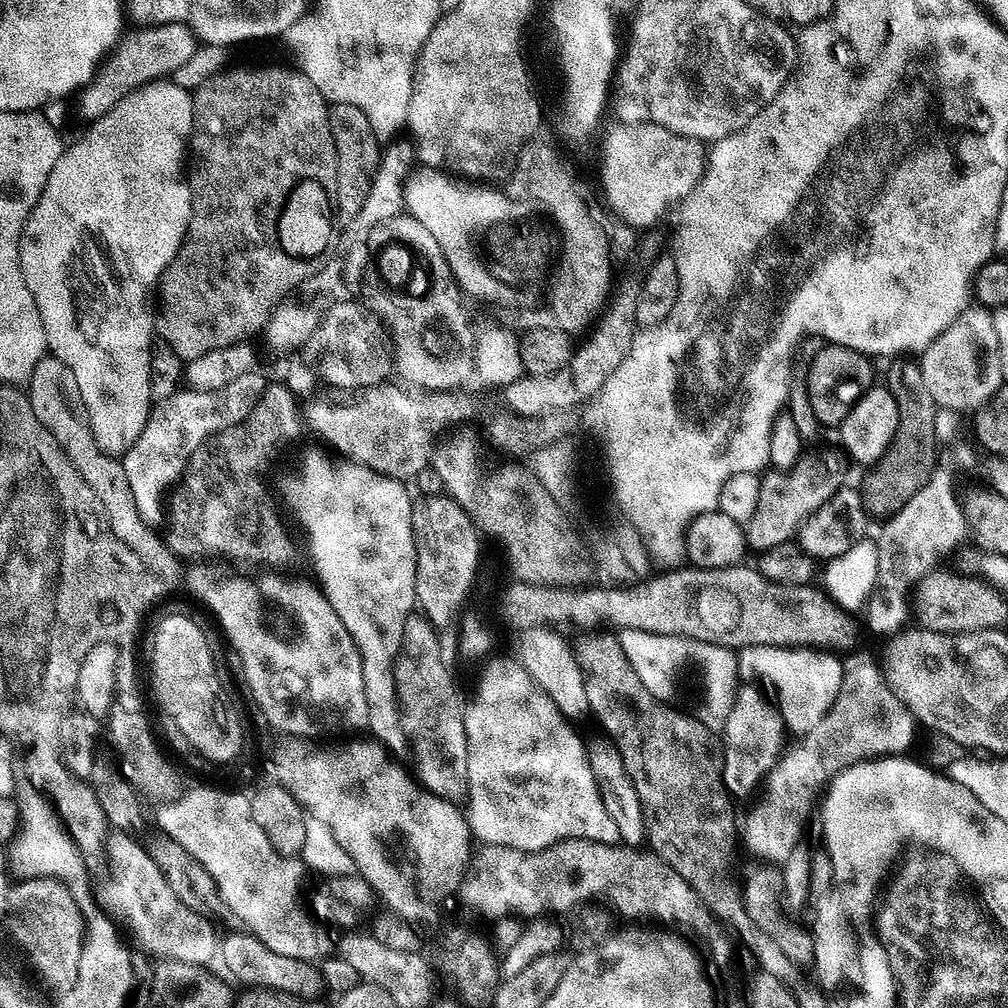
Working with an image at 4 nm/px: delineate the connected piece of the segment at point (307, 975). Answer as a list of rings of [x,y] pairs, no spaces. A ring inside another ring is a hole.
[[[232,930],[227,935],[225,940],[223,937],[219,941],[218,956],[221,961],[224,959],[223,971],[237,985],[240,983],[244,984],[240,986],[248,988],[269,988],[291,996],[301,996],[304,1000],[315,1000],[325,991],[324,980],[315,963],[298,958],[286,958],[286,954],[274,954],[274,950],[266,946],[266,942],[258,942],[258,938],[247,930]]]

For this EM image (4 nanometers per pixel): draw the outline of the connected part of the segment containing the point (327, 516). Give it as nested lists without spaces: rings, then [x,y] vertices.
[[[320,448],[306,449],[296,464],[296,472],[281,478],[280,500],[308,539],[308,556],[316,571],[315,583],[330,606],[334,606],[334,614],[342,618],[346,630],[354,638],[354,646],[358,646],[358,654],[362,658],[362,686],[366,690],[368,707],[367,731],[393,753],[400,754],[400,751],[405,751],[406,741],[400,728],[394,662],[400,652],[404,623],[408,616],[413,615],[417,603],[415,536],[411,524],[414,500],[404,489],[407,488],[405,481],[395,480],[365,464]]]

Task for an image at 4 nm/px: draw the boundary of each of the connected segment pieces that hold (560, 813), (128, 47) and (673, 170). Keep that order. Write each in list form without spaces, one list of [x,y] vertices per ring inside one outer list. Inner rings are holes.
[[[516,658],[492,660],[476,680],[476,693],[464,709],[468,798],[466,815],[473,837],[481,845],[514,846],[537,852],[566,838],[586,838],[619,844],[618,827],[606,812],[588,761],[585,741],[576,737],[558,706],[530,678]]]
[[[156,24],[142,26],[129,34],[121,35],[115,49],[100,61],[99,68],[93,73],[91,83],[85,84],[78,93],[80,112],[85,121],[91,122],[104,116],[126,94],[136,88],[149,84],[151,80],[171,77],[171,72],[184,68],[192,60],[198,41],[184,24]]]
[[[617,123],[616,128],[612,128],[604,136],[604,157],[600,160],[600,184],[604,187],[604,196],[608,199],[608,204],[629,224],[632,228],[644,228],[643,230],[651,229],[651,224],[656,223],[660,215],[671,206],[672,203],[679,201],[681,198],[688,195],[693,188],[696,187],[700,182],[701,176],[704,174],[704,169],[706,167],[706,148],[703,143],[699,140],[695,140],[693,136],[679,136],[674,134],[670,130],[666,130],[662,126],[657,124],[621,124]]]

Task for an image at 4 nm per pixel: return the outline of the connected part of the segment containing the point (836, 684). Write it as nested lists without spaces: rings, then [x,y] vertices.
[[[745,648],[738,656],[741,677],[765,676],[776,691],[774,703],[785,725],[807,726],[818,722],[834,702],[840,689],[844,666],[839,655],[814,648]]]

